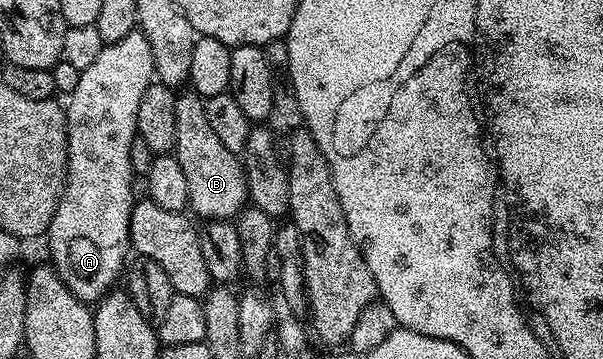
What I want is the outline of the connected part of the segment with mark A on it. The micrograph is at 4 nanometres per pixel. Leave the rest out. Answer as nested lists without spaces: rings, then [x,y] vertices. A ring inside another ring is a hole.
[[[135,31],[116,43],[103,44],[92,67],[82,70],[76,91],[69,94],[70,105],[65,106],[70,162],[66,165],[66,188],[48,230],[49,260],[68,291],[87,303],[111,292],[113,281],[119,280],[128,261],[130,216],[136,200],[132,171],[136,111],[140,111],[140,95],[155,77],[152,47],[141,31]]]

